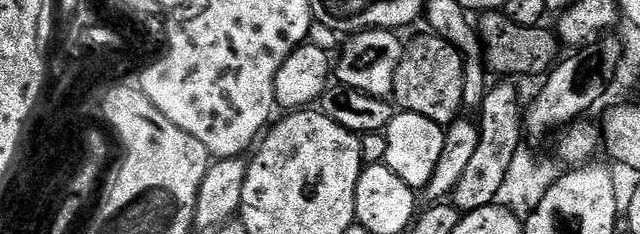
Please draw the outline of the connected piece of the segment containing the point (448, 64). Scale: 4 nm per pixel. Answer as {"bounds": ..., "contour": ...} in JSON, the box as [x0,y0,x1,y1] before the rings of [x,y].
{"bounds":[393,36,465,127],"contour":[[[426,36],[406,42],[401,63],[397,63],[397,75],[393,75],[393,101],[402,112],[425,115],[425,119],[446,127],[460,116],[465,58],[445,39]]]}

